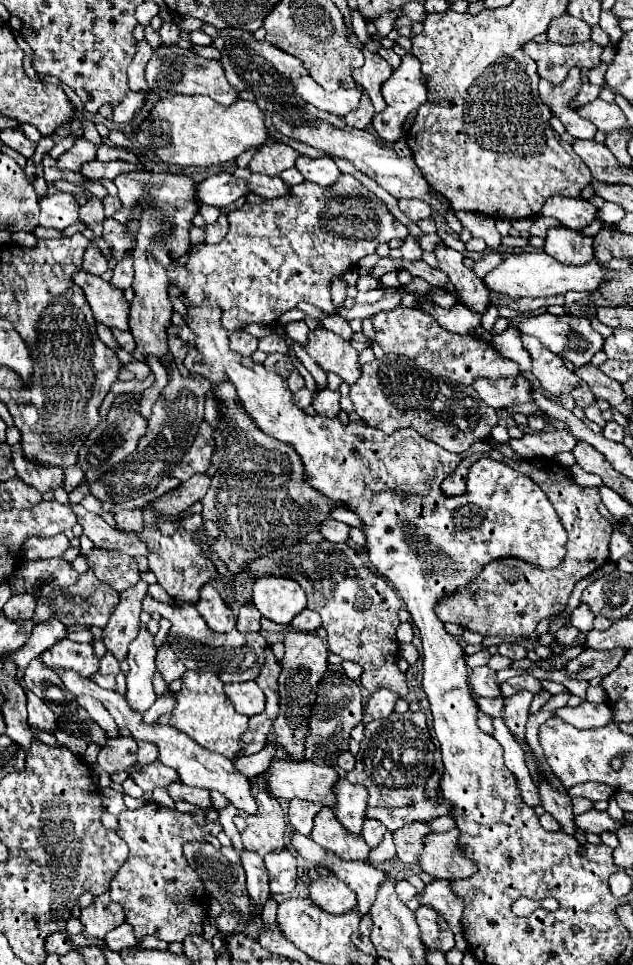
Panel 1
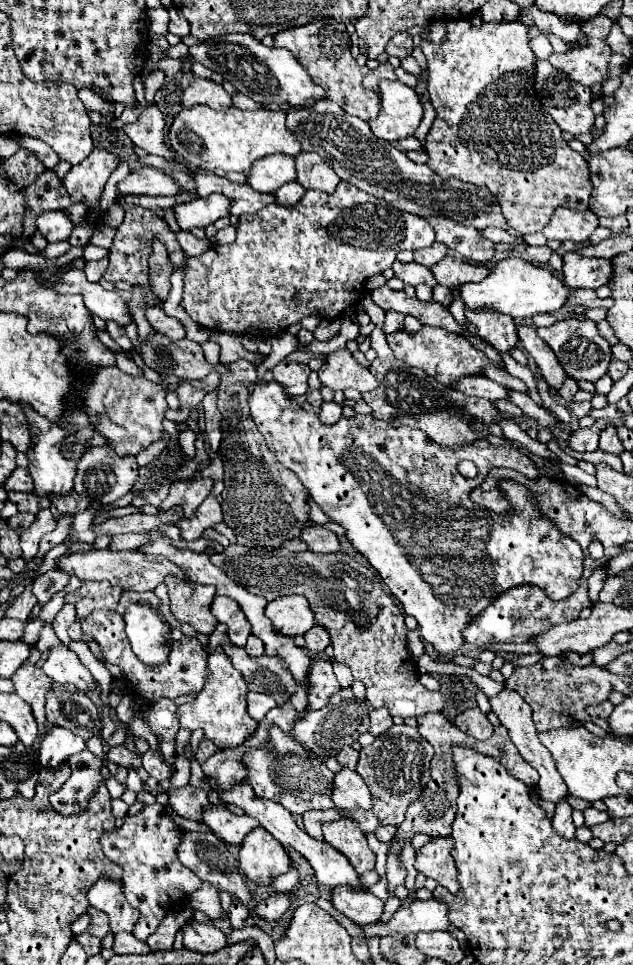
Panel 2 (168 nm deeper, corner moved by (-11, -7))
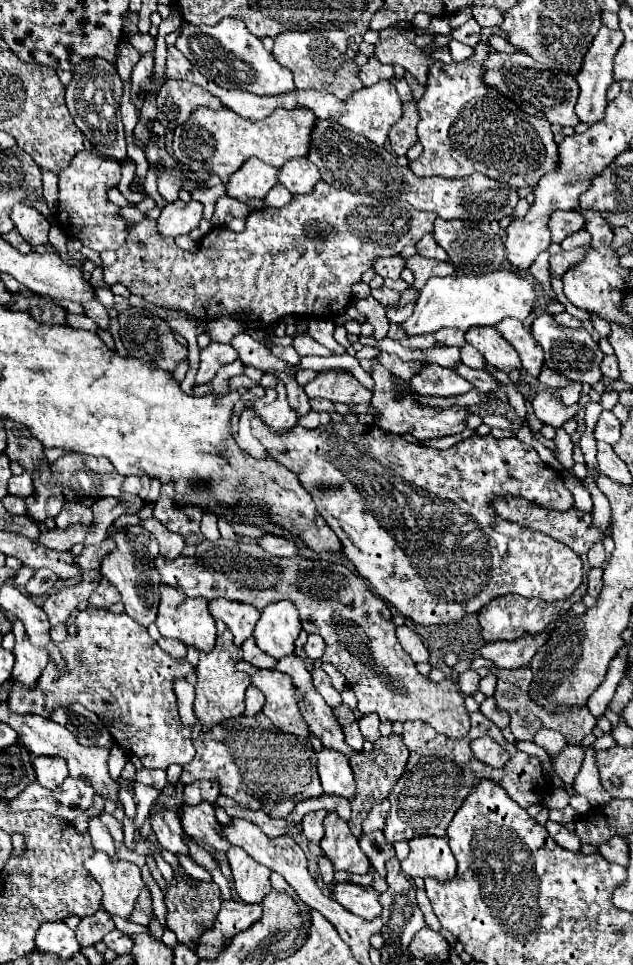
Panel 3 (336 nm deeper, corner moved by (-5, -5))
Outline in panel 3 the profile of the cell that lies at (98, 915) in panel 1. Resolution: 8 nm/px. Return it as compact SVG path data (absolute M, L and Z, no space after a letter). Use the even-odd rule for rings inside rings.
M94 854L84 862L86 870L96 878L104 896L102 908L112 916L128 918L134 910L136 898L144 888L140 868L132 862L120 860L112 864L106 854Z

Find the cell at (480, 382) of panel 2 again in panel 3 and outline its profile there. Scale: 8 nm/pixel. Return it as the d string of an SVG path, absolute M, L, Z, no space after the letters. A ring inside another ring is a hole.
M426 364L426 370L414 376L412 388L418 394L428 396L458 396L470 392L474 386L464 380L456 370L442 368L438 364Z

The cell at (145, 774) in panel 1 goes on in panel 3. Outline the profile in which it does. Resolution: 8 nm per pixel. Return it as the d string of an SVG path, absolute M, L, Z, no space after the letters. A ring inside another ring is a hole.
M200 802L196 806L182 804L178 818L180 818L184 832L188 836L196 838L196 842L208 844L208 846L212 846L214 850L220 850L220 852L226 852L230 848L230 844L222 842L222 838L216 834L218 820L214 816L212 804L208 804L208 802Z

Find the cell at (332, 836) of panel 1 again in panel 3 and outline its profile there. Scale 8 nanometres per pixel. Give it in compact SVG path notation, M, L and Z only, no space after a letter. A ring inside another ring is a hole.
M330 812L324 818L324 830L326 834L320 840L320 848L332 860L334 870L366 874L370 868L370 860L360 850L358 840L352 836L348 824L336 812Z

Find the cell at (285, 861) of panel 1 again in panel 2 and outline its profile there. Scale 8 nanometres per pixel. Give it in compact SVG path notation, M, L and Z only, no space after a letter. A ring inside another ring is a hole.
M276 894L276 896L270 896L266 900L260 900L256 906L254 906L254 914L260 918L260 920L266 920L266 922L276 922L282 918L282 914L288 910L290 906L290 894Z

